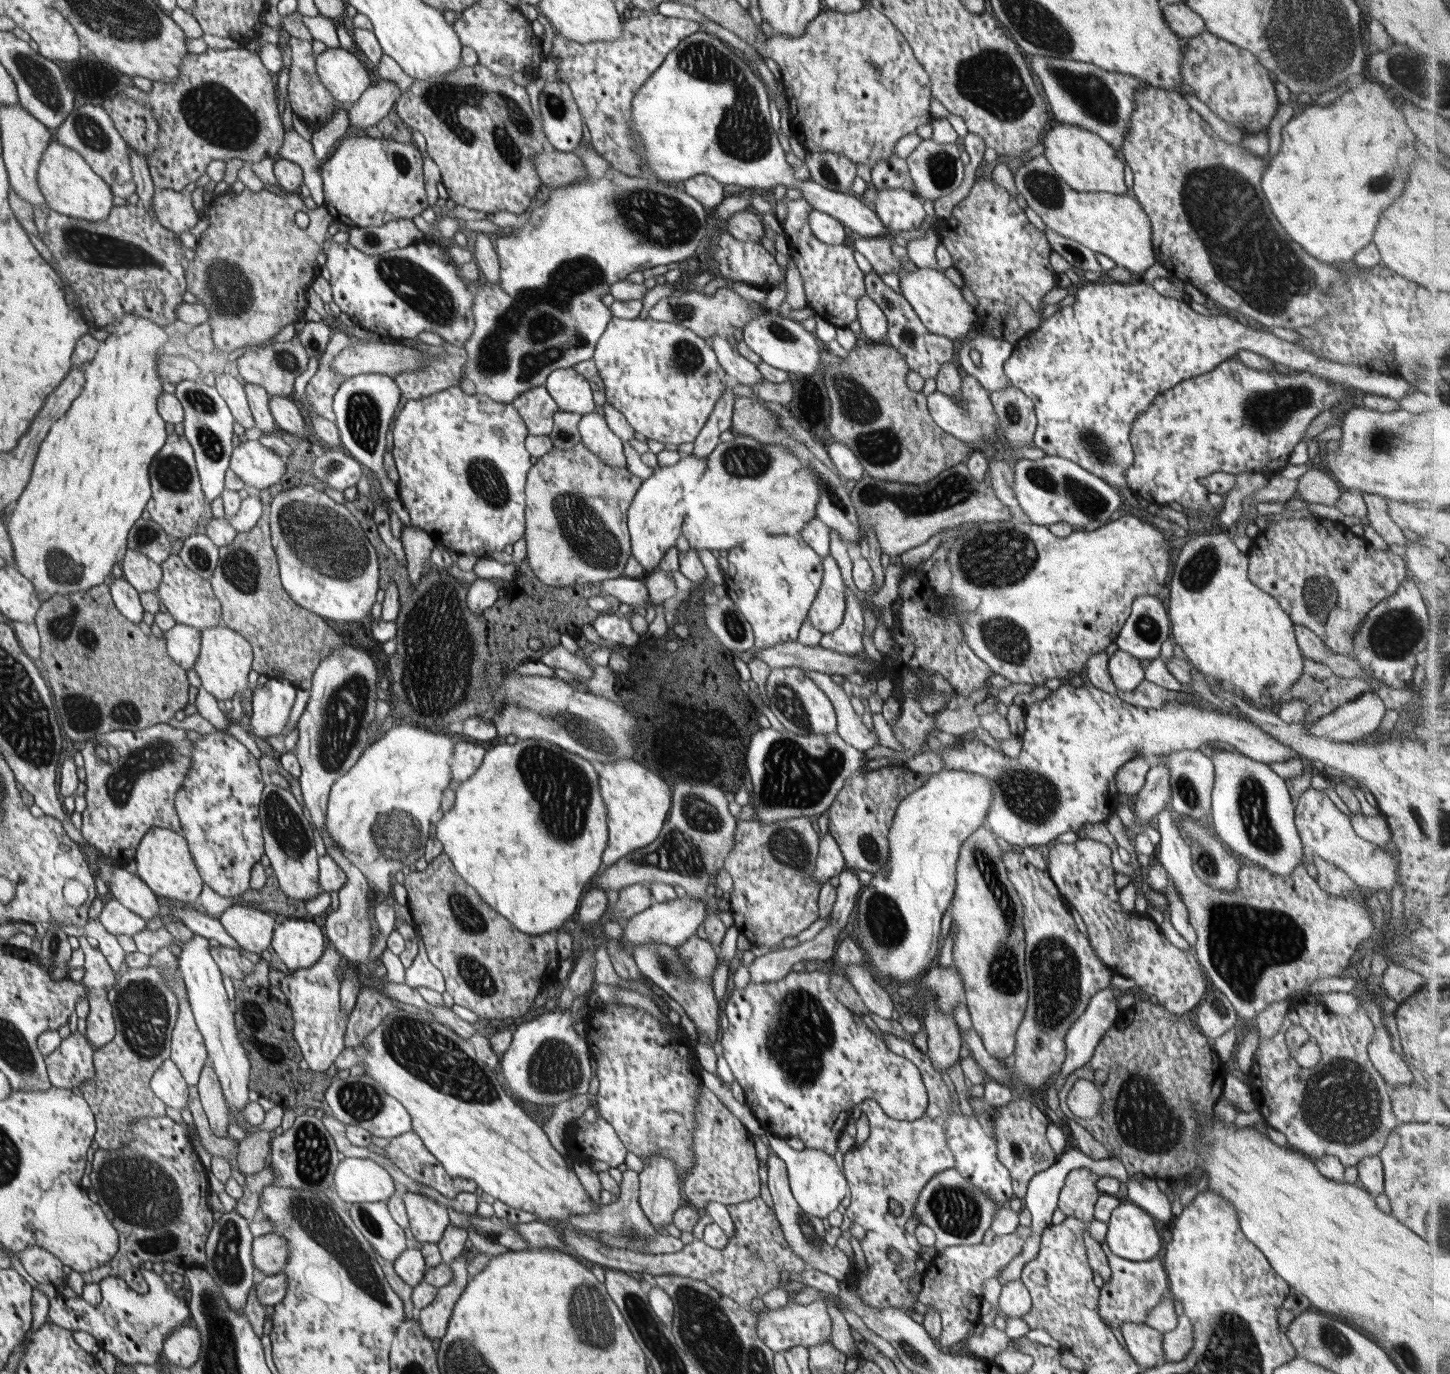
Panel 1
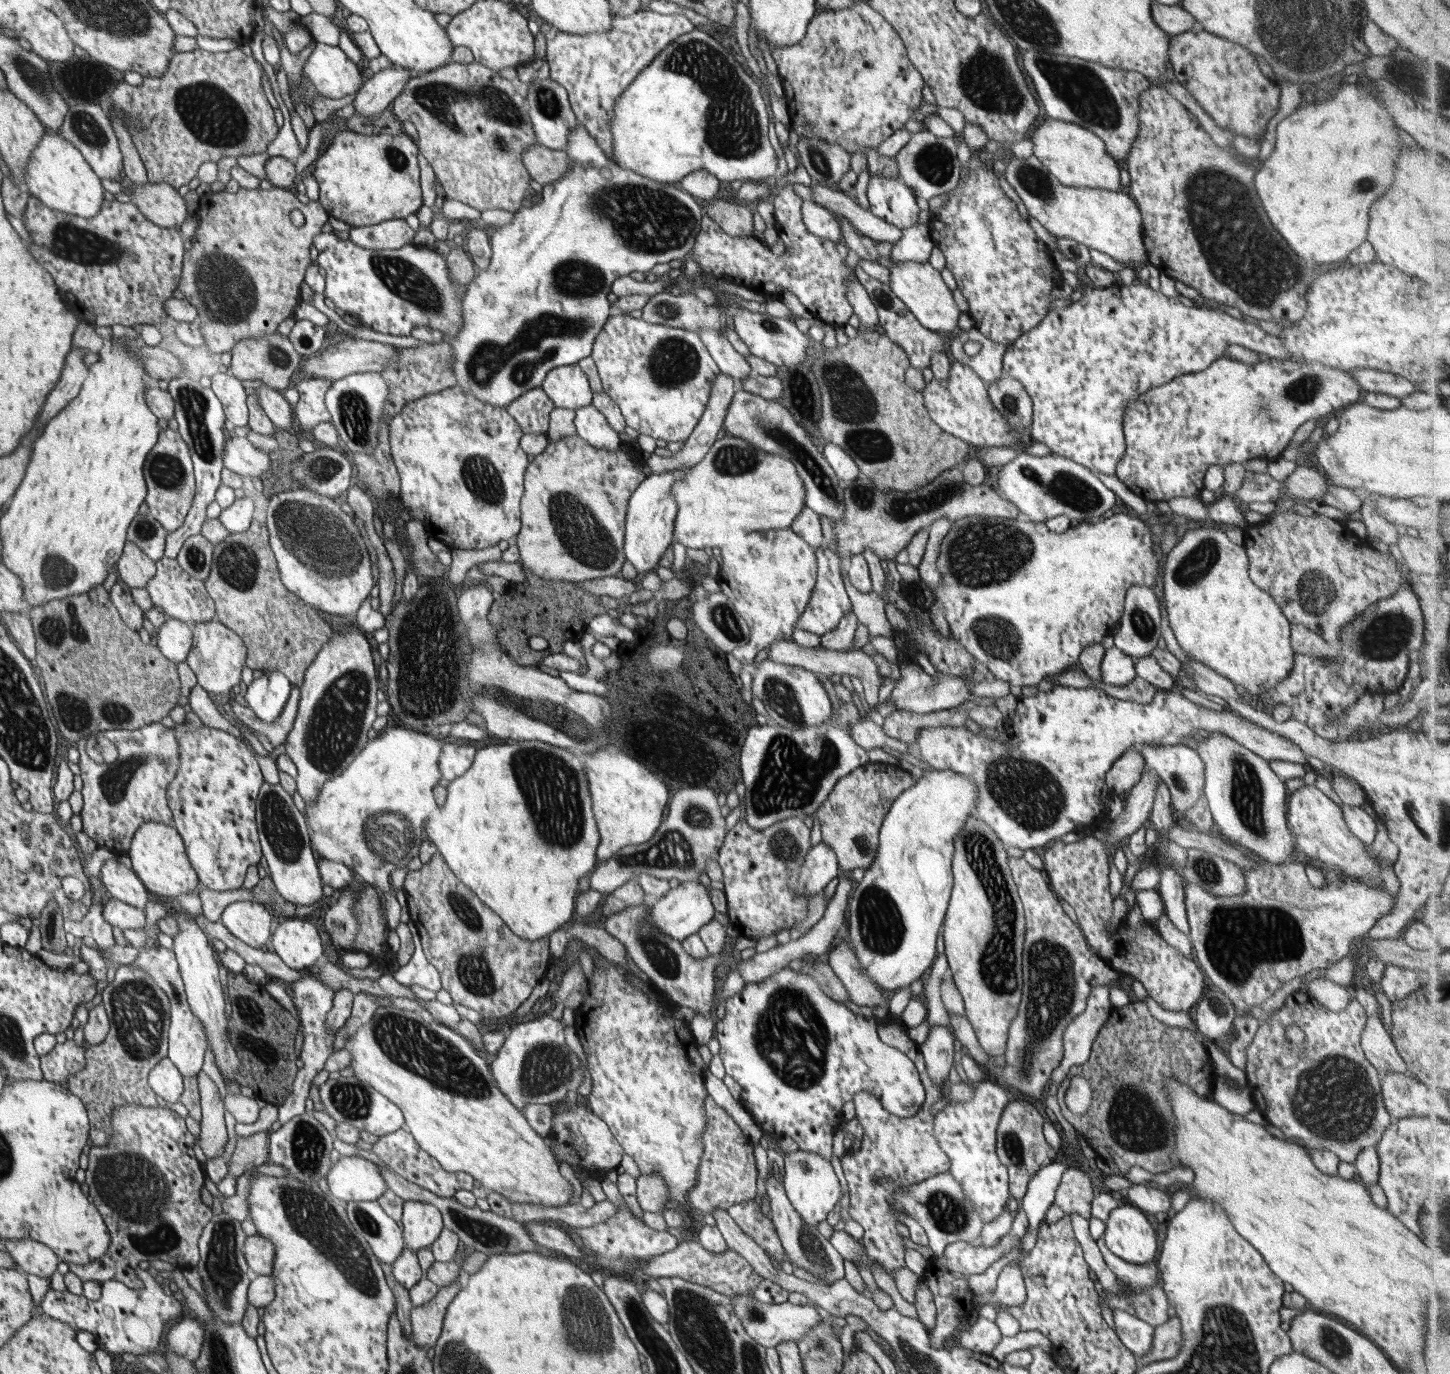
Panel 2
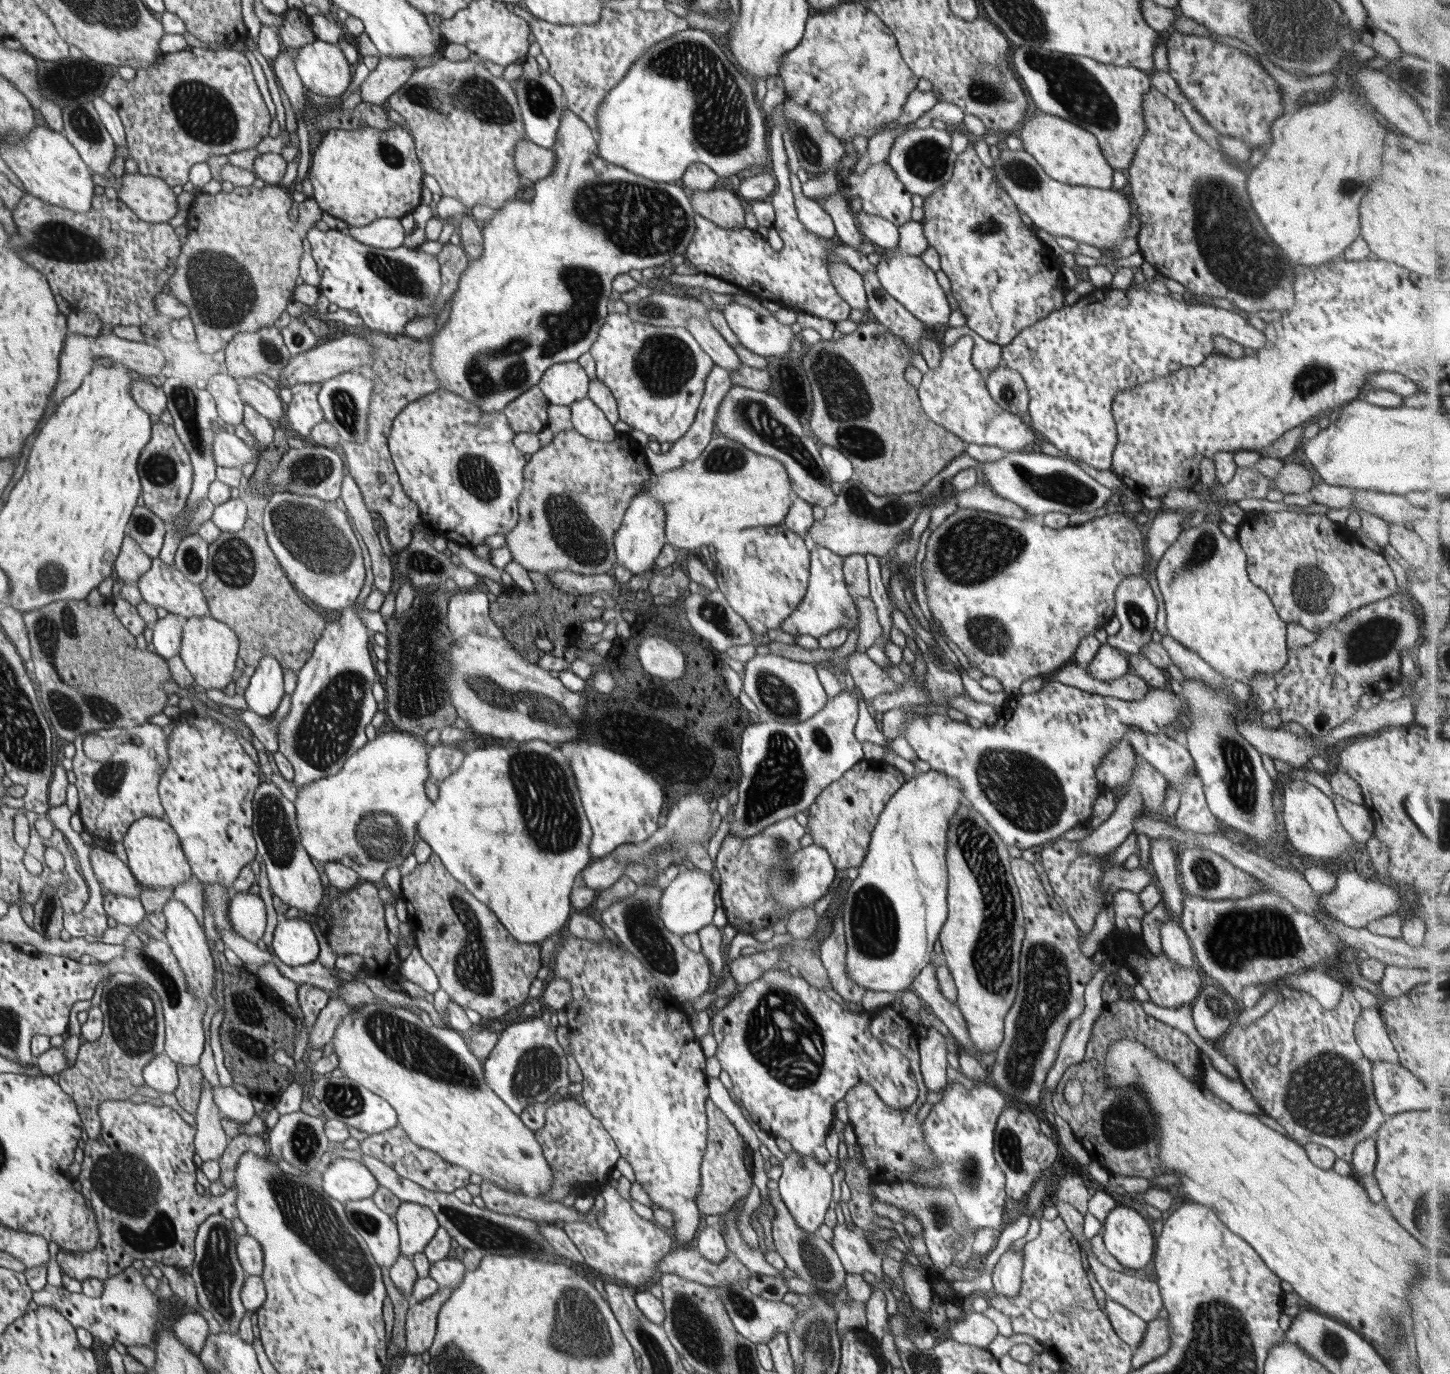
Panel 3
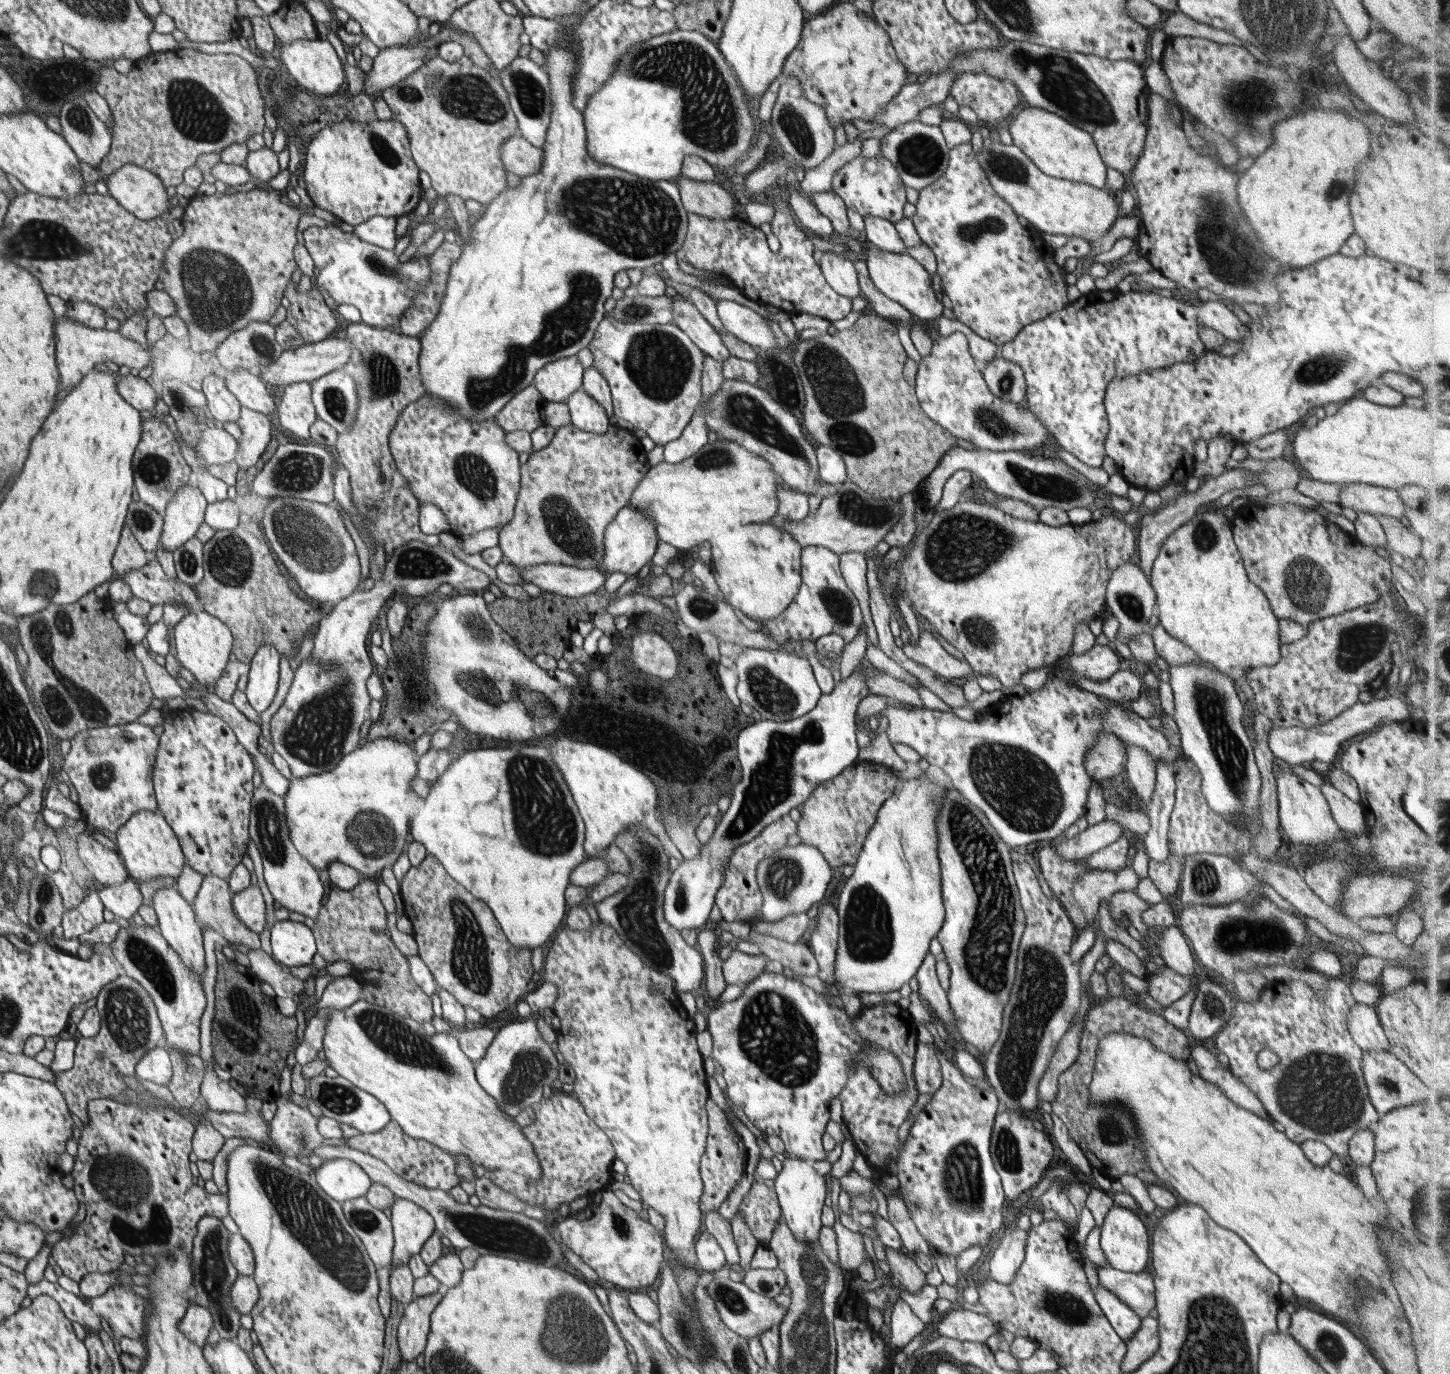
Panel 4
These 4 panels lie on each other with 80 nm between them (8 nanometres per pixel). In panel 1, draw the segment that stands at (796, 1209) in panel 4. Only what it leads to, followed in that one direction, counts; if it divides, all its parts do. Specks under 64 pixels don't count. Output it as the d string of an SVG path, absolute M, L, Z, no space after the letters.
M766 1133L767 1144L786 1163L790 1188L794 1198L798 1201L800 1210L803 1213L816 1216L816 1218L827 1218L836 1211L843 1198L849 1192L848 1181L845 1179L844 1171L838 1167L833 1155L826 1154L826 1151L805 1148L794 1150L787 1139Z

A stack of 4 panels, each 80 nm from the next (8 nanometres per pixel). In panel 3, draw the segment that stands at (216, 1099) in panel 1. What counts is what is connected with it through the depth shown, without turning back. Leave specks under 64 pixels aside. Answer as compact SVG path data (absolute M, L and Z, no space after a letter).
M207 1079L201 1082L201 1097L195 1112L197 1126L197 1153L200 1161L218 1161L226 1150L230 1138L223 1129L217 1102L214 1102L213 1086Z

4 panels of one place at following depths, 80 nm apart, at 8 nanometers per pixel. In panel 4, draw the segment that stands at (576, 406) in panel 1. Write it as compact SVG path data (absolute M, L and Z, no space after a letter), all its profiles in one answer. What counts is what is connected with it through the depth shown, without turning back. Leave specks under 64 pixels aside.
M577 355L544 365L533 378L533 386L548 402L568 402L574 393L584 389L585 369Z

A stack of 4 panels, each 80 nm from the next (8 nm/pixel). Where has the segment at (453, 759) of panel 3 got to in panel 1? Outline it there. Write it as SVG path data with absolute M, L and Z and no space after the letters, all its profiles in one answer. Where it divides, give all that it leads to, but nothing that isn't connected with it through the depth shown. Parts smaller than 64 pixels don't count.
M457 742L454 745L454 761L452 761L453 781L448 786L456 792L458 785L464 781L468 781L470 776L478 771L482 765L482 759L486 755L486 750L482 746L470 742Z

